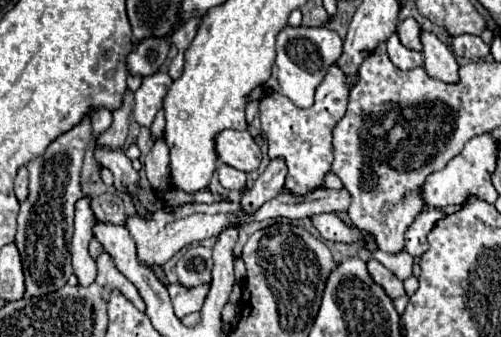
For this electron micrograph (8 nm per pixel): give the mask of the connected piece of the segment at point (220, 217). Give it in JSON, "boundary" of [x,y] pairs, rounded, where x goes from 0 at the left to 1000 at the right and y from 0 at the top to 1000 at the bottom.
{"boundary":[[[435,596],[435,602],[375,602],[359,614],[327,614],[311,632],[303,632],[299,650],[287,650],[279,638],[259,638],[248,662],[248,674],[259,685],[259,703],[271,721],[271,757],[283,786],[303,792],[327,786],[335,769],[343,769],[355,745],[383,721],[399,721],[415,703],[431,703],[435,680],[447,680],[459,668],[459,656],[475,656],[475,602],[459,596]]]}

